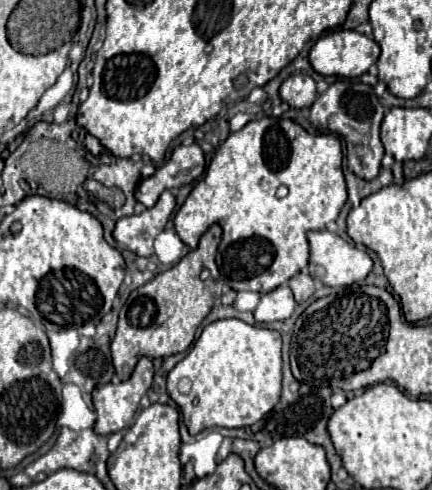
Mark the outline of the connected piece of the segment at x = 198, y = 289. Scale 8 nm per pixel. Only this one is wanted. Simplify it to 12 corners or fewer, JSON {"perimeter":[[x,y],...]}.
{"perimeter":[[221,227],[131,291],[111,359],[127,379],[141,357],[189,349],[221,295]]}

